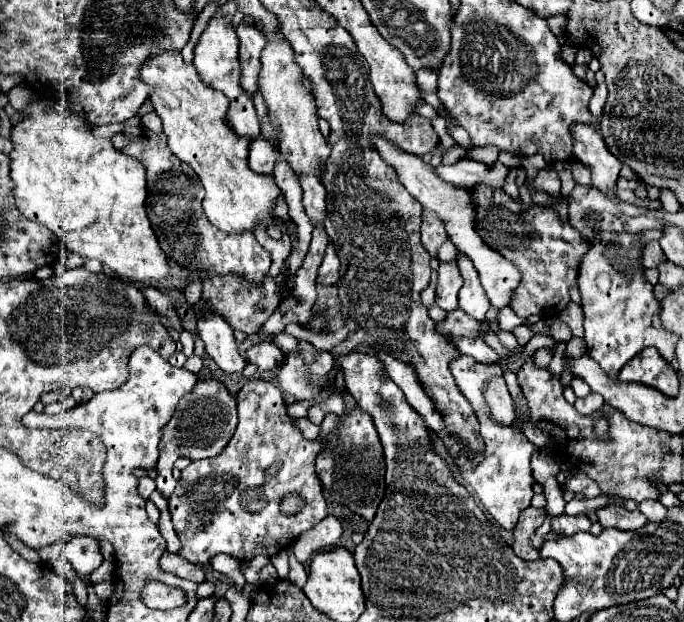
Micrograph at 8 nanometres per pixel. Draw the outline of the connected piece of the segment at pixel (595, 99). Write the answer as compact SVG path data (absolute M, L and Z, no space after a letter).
M598 83L598 85L594 87L594 95L592 95L592 101L590 101L590 109L592 109L592 113L594 113L598 119L602 117L606 97L608 97L608 87L606 87L606 83Z

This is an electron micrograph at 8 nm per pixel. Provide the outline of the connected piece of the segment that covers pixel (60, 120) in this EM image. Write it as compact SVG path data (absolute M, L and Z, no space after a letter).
M34 101L24 111L24 121L12 127L14 151L10 153L10 177L14 181L14 197L20 213L52 229L62 243L82 257L94 257L110 267L118 277L124 277L138 287L162 281L170 275L166 253L160 249L156 233L146 217L146 169L144 165L120 153L110 139L88 133L84 119L70 111L68 101Z

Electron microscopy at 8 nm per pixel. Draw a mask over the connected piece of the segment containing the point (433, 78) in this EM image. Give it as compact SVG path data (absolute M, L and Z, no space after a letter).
M420 69L418 71L420 77L420 87L424 89L424 93L434 93L436 91L436 81L438 81L438 73L428 73L428 69Z

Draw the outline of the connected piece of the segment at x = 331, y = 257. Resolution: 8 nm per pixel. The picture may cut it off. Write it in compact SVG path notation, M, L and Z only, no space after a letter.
M328 243L328 249L326 249L326 255L320 265L316 281L324 283L324 285L334 285L338 281L338 277L340 277L340 261L336 255L336 247L332 243Z

